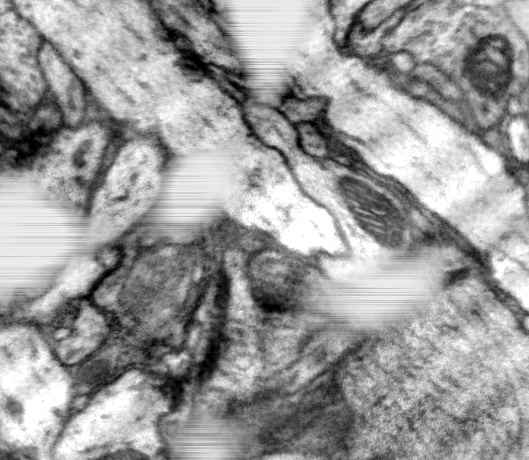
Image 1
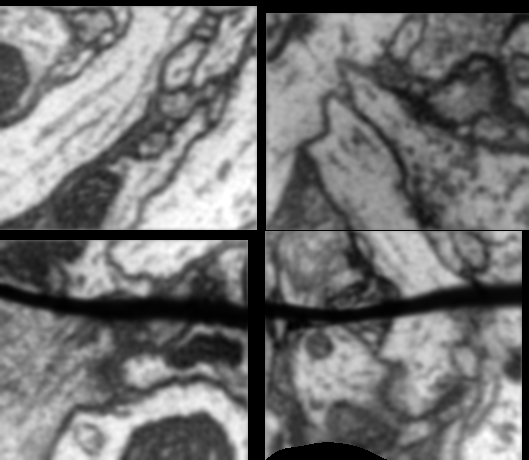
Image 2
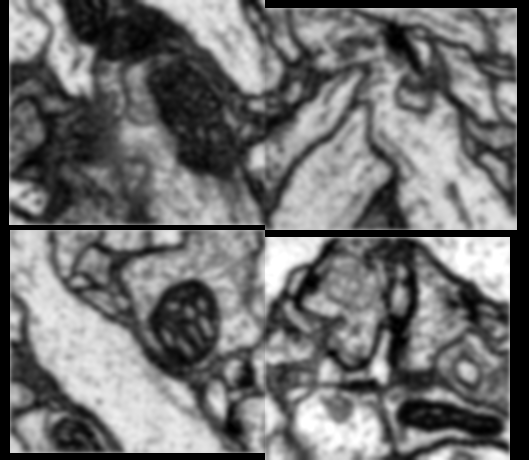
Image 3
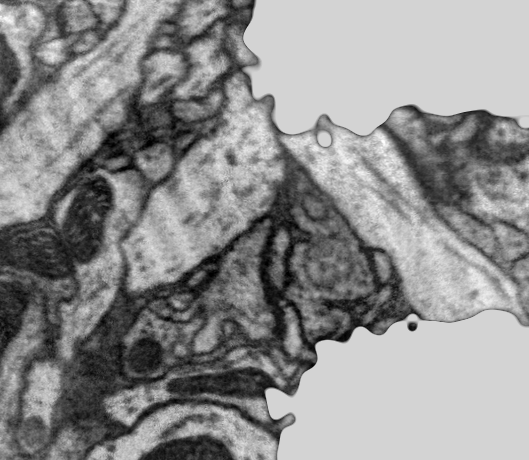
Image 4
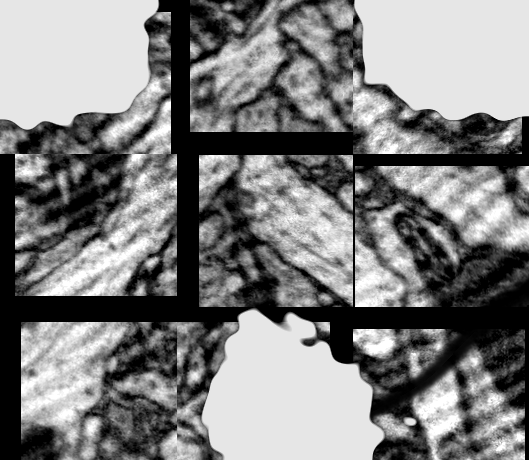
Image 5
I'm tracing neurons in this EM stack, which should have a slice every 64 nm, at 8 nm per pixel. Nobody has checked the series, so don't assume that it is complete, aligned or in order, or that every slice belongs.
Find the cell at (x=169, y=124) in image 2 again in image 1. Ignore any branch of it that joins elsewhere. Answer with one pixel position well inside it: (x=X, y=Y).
(x=312, y=141)

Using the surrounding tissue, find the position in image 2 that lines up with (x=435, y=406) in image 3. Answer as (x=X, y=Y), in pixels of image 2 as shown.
(x=225, y=335)

